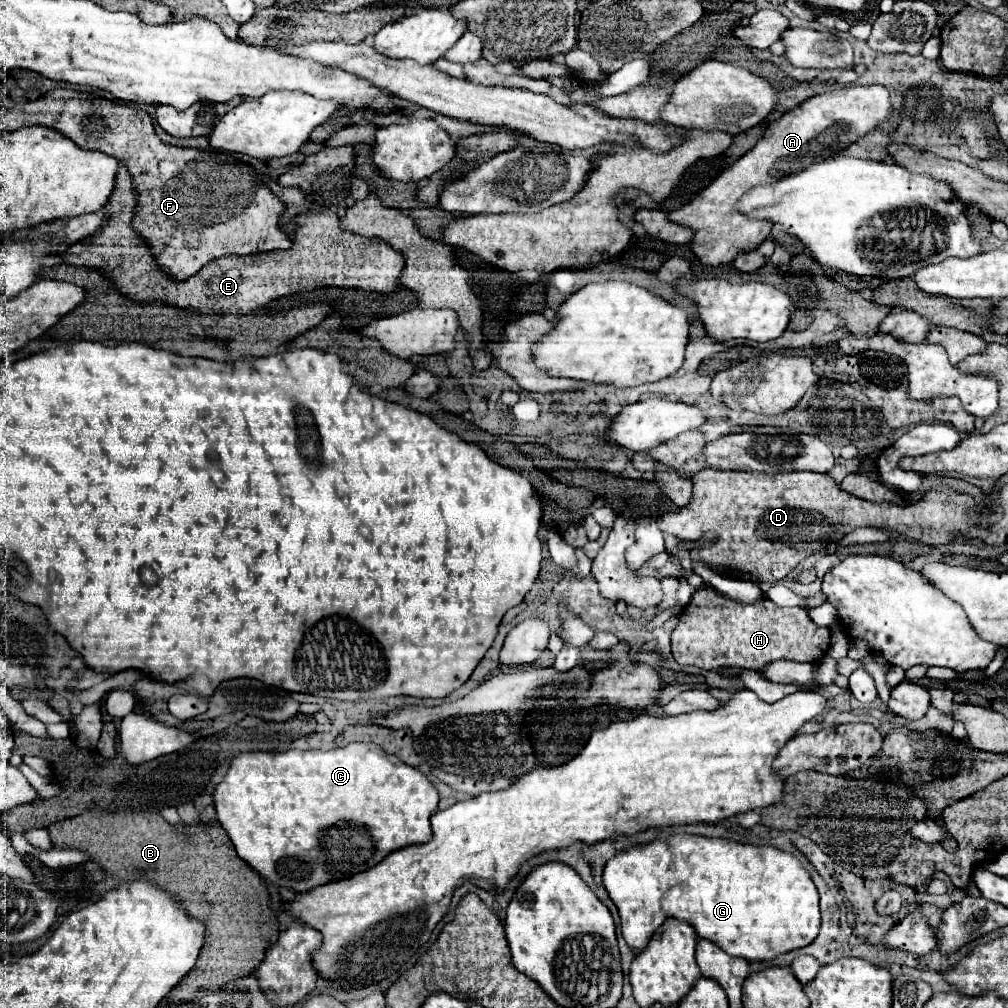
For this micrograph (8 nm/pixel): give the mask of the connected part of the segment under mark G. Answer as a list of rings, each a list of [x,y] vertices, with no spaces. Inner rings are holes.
[[[679,832],[617,852],[617,856],[605,864],[603,884],[619,910],[623,938],[637,952],[647,946],[649,936],[653,936],[669,916],[687,920],[699,938],[713,940],[727,954],[745,960],[773,960],[783,952],[811,944],[819,934],[821,914],[817,886],[793,854],[775,846],[753,846],[727,838]]]

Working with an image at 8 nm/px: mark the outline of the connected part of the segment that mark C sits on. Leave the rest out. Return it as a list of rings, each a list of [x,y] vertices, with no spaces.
[[[351,742],[343,748],[331,748],[331,750],[313,748],[313,750],[287,750],[287,752],[239,752],[231,760],[227,774],[223,776],[223,780],[217,784],[217,788],[213,792],[213,804],[215,804],[217,820],[225,828],[227,836],[231,838],[237,854],[249,866],[253,866],[265,880],[269,880],[277,886],[283,886],[283,888],[291,888],[295,892],[307,892],[311,888],[325,886],[329,882],[337,882],[337,880],[349,878],[353,874],[365,872],[365,870],[373,868],[377,862],[381,862],[387,854],[391,854],[399,848],[405,848],[405,846],[411,846],[411,844],[423,844],[423,842],[431,840],[429,818],[437,810],[437,802],[439,802],[437,788],[427,780],[427,776],[419,768],[413,768],[413,766],[401,762],[399,758],[395,762],[375,742]]]

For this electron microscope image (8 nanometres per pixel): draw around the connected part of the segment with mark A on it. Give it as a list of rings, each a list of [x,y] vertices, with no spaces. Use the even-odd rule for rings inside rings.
[[[879,84],[851,86],[811,96],[791,112],[783,114],[777,122],[773,122],[753,150],[749,150],[733,166],[729,166],[693,202],[671,212],[669,220],[695,230],[691,246],[703,264],[729,264],[739,252],[763,244],[773,226],[769,220],[749,220],[745,214],[737,212],[737,202],[745,192],[759,184],[777,182],[787,174],[799,172],[835,154],[841,154],[849,144],[867,136],[879,124],[883,124],[889,118],[891,110],[889,90]]]

